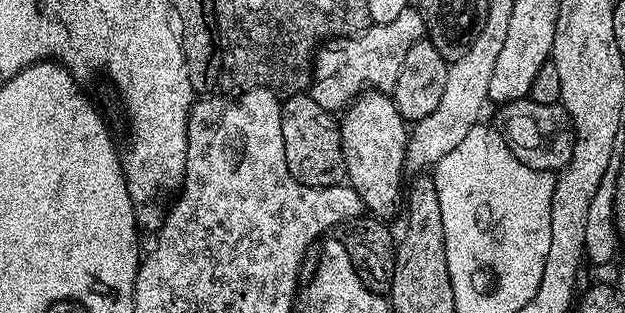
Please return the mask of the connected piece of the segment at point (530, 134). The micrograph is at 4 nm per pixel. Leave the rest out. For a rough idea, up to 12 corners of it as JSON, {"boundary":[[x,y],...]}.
{"boundary":[[559,104],[500,107],[503,137],[527,168],[559,172],[573,127]]}

